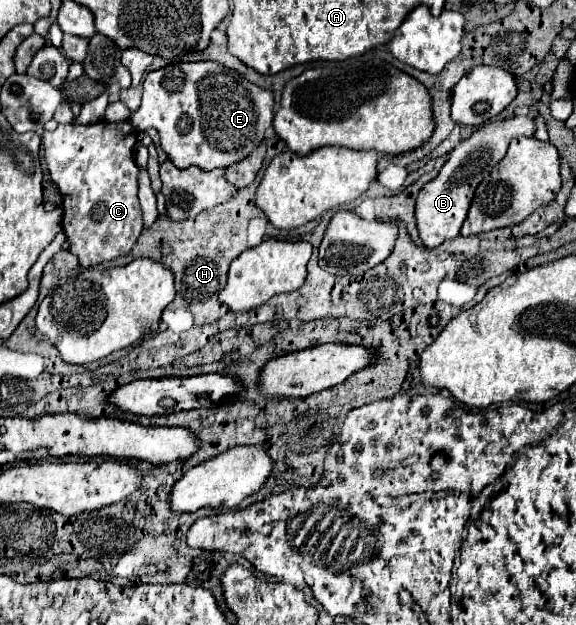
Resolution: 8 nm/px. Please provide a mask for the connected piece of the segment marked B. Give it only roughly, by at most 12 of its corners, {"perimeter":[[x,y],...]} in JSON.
{"perimeter":[[535,118],[489,122],[451,152],[417,198],[435,248],[457,238],[477,186]]}

